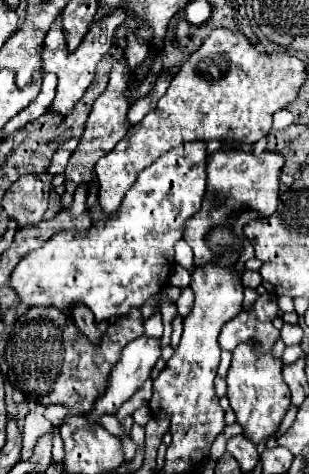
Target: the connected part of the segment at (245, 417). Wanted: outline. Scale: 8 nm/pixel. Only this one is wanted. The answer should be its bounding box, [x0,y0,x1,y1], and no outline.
[227,344,289,444]

